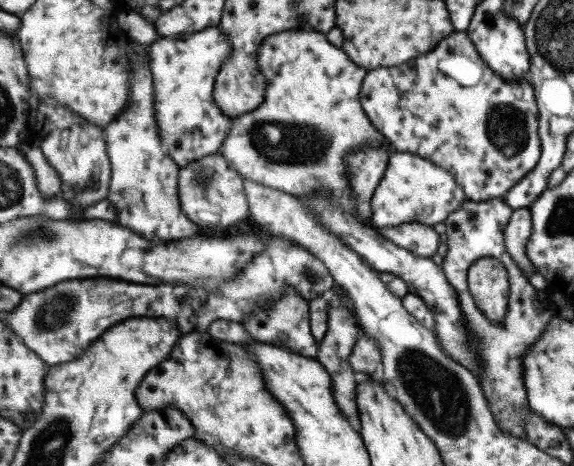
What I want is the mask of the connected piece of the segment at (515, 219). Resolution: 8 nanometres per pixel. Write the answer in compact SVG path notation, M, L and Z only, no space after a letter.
M528 208L511 211L509 221L503 228L503 246L505 246L511 260L520 268L523 276L536 272L535 266L525 255L525 244L531 232L531 216Z

